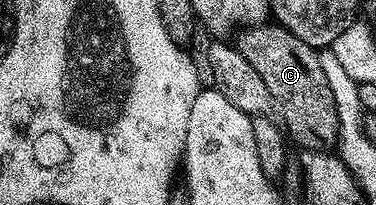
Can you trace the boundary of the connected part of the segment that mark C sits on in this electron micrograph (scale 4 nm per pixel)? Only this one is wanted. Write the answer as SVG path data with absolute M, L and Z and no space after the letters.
M276 24L250 26L242 34L245 35L241 39L236 39L236 48L240 54L247 56L247 60L251 60L251 64L255 64L255 72L259 72L263 84L267 84L267 92L271 92L279 114L281 110L280 121L288 137L292 141L294 138L302 151L332 151L337 145L341 125L327 76L323 76L318 51Z

